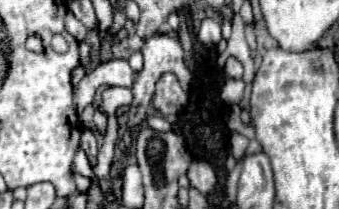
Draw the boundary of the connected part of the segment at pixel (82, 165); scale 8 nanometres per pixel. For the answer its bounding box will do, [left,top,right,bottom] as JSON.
[74,149,94,179]

